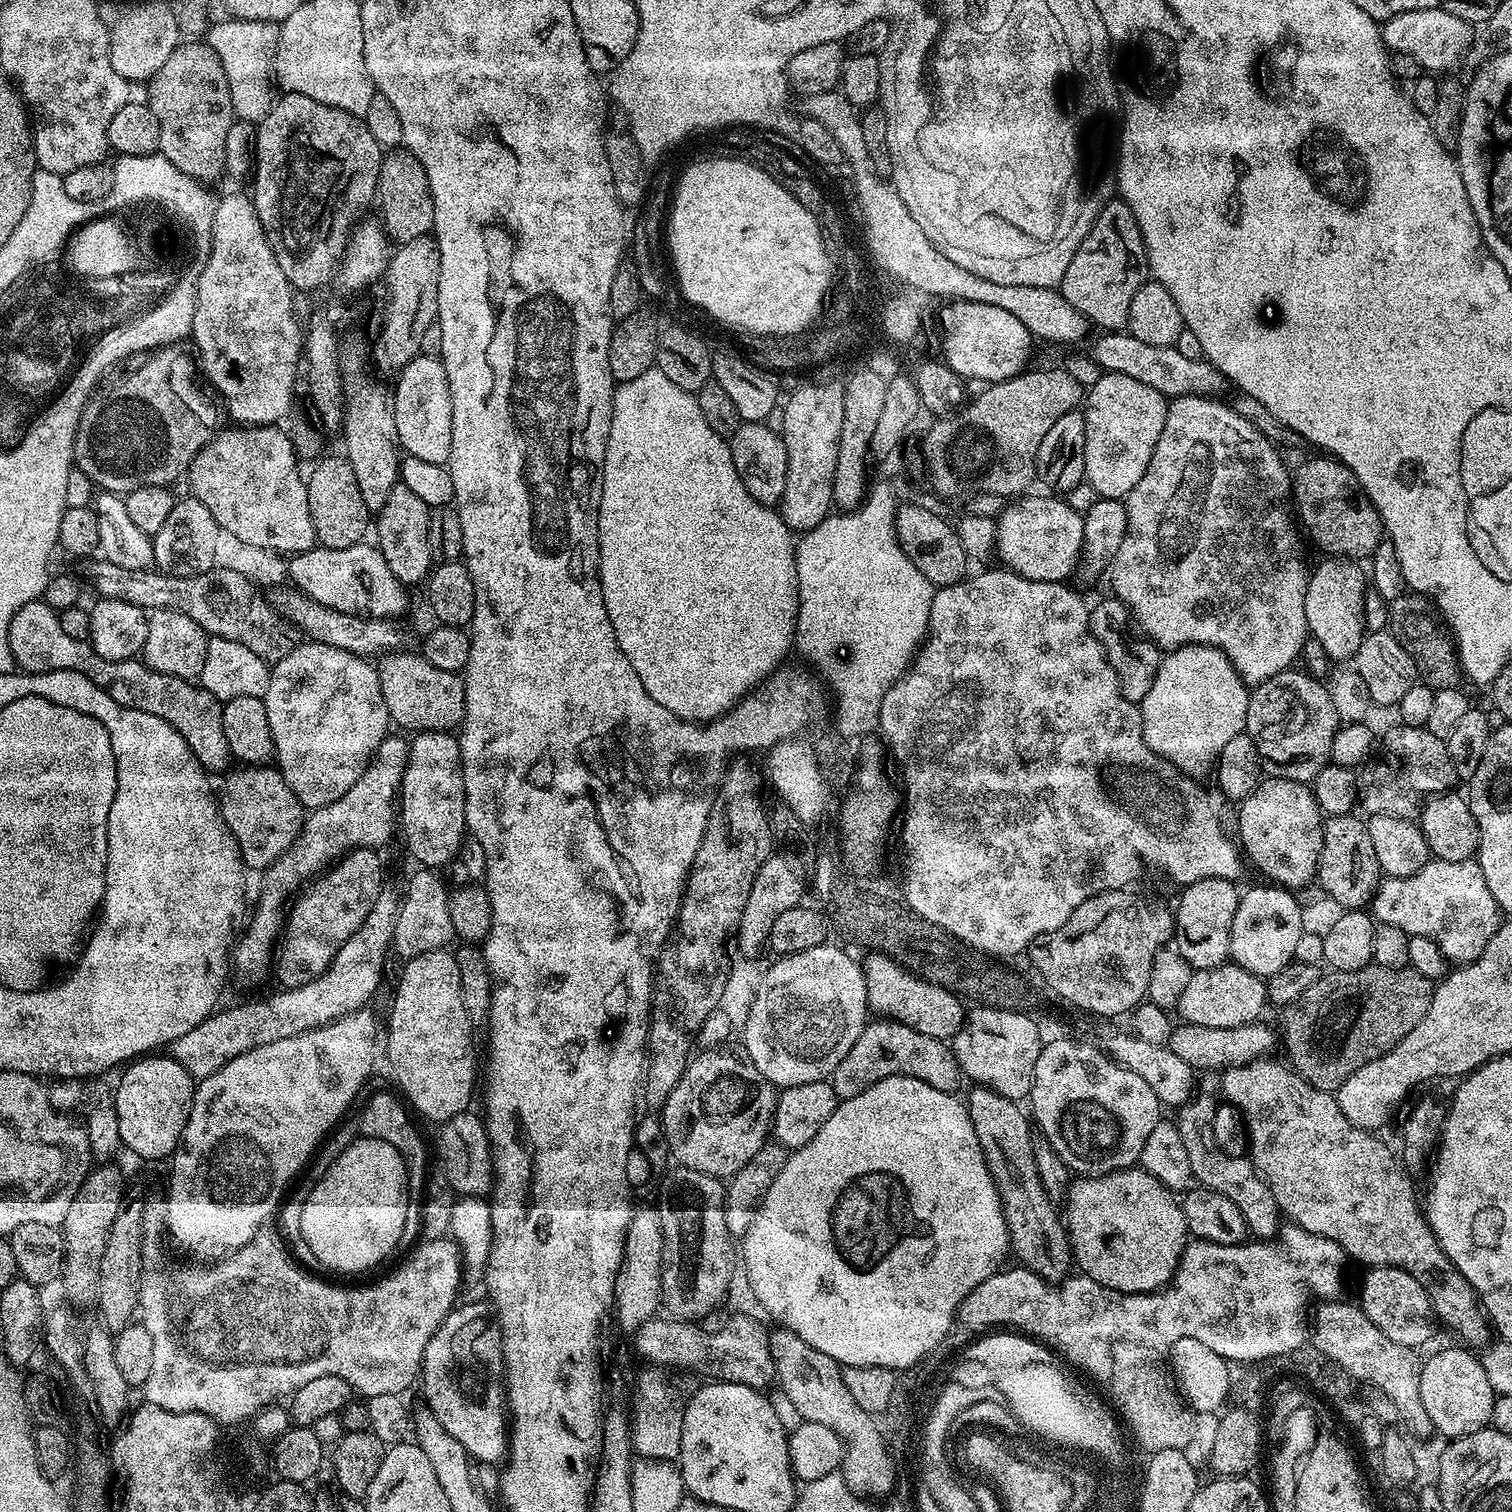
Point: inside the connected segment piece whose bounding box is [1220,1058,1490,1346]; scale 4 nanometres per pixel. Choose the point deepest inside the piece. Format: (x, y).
(1334, 1179)

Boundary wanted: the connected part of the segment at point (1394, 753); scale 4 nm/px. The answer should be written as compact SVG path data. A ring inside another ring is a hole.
M1400 724L1395 727L1385 734L1381 744L1379 741L1374 759L1359 769L1356 799L1368 816L1390 814L1394 818L1416 820L1422 811L1420 796L1431 798L1457 787L1454 762L1450 762L1446 741L1434 738L1426 726L1415 728Z

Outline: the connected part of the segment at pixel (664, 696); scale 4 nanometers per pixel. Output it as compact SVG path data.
M655 366L646 370L646 374L642 374L638 378L630 378L630 382L616 384L612 393L612 421L610 422L610 434L608 435L606 458L604 459L602 498L600 499L600 517L598 518L598 542L600 543L600 589L602 590L602 598L606 602L606 614L610 614L610 626L614 626L614 634L618 638L618 646L622 646L622 654L626 654L626 658L630 658L630 666L634 666L634 674L638 674L638 678L642 678L642 686L646 686L646 694L650 694L650 698L654 698L654 702L658 702L658 706L666 706L666 710L670 710L670 714L693 722L714 720L728 712L746 693L751 692L760 681L768 677L773 669L785 661L784 655L787 654L788 647L790 649L793 647L796 638L796 619L799 610L799 584L795 574L796 547L793 529L784 521L783 516L775 507L759 504L746 492L746 487L743 486L742 480L734 468L729 441L718 435L707 424L706 418L702 418L702 410L698 406L695 395L674 386L674 382L670 382L670 378L661 375L661 371Z

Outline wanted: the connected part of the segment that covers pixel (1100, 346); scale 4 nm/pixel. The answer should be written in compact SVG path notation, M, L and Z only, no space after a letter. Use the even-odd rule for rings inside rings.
M1127 330L1118 332L1105 331L1092 344L1090 355L1104 372L1126 374L1126 378L1135 378L1138 382L1146 382L1146 386L1154 386L1166 398L1177 396L1219 397L1220 391L1226 388L1222 373L1209 360L1195 360L1178 354L1174 346L1149 346L1134 338Z

